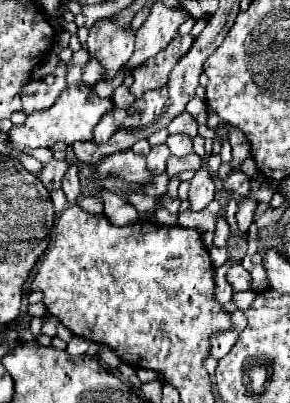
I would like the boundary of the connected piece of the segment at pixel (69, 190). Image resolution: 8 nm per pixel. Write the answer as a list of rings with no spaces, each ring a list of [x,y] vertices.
[[[71,164],[69,166],[69,174],[65,176],[65,182],[61,182],[61,188],[63,188],[63,192],[67,194],[67,200],[69,200],[69,204],[73,204],[75,200],[77,200],[77,196],[79,196],[79,178],[77,178],[77,166],[75,164]]]

